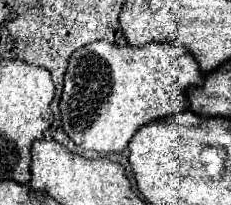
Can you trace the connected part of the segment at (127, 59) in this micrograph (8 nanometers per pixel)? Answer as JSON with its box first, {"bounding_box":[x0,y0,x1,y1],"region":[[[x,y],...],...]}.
{"bounding_box":[60,41,204,153],"region":[[[96,41],[70,57],[60,99],[62,127],[84,149],[124,153],[142,125],[186,111],[186,89],[198,87],[202,81],[204,75],[198,63],[180,47],[168,43],[118,47],[108,41]]]}

